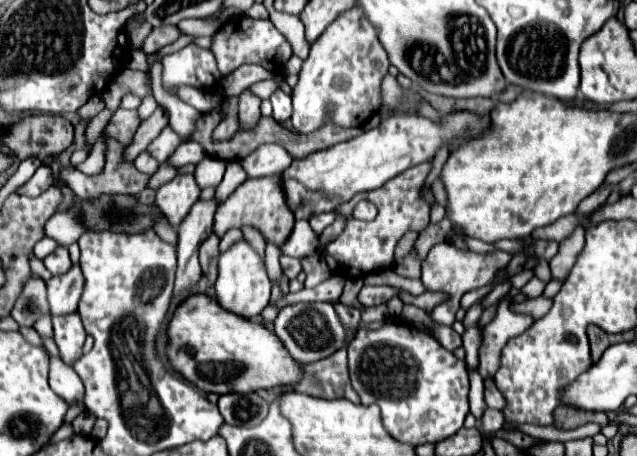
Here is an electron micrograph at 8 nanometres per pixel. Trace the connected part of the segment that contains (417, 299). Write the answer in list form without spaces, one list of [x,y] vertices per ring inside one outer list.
[[[423,292],[421,296],[413,296],[411,300],[413,300],[415,306],[419,306],[419,308],[431,312],[437,304],[449,300],[449,294],[445,294],[445,292]]]

